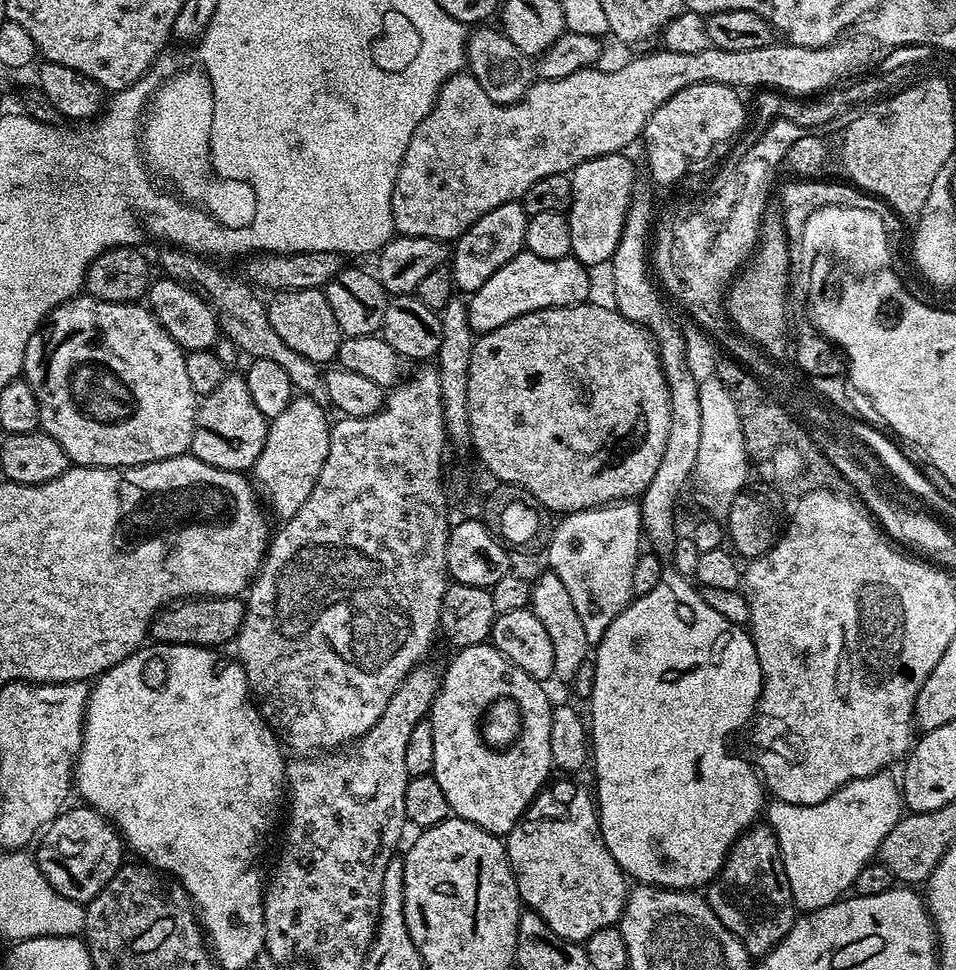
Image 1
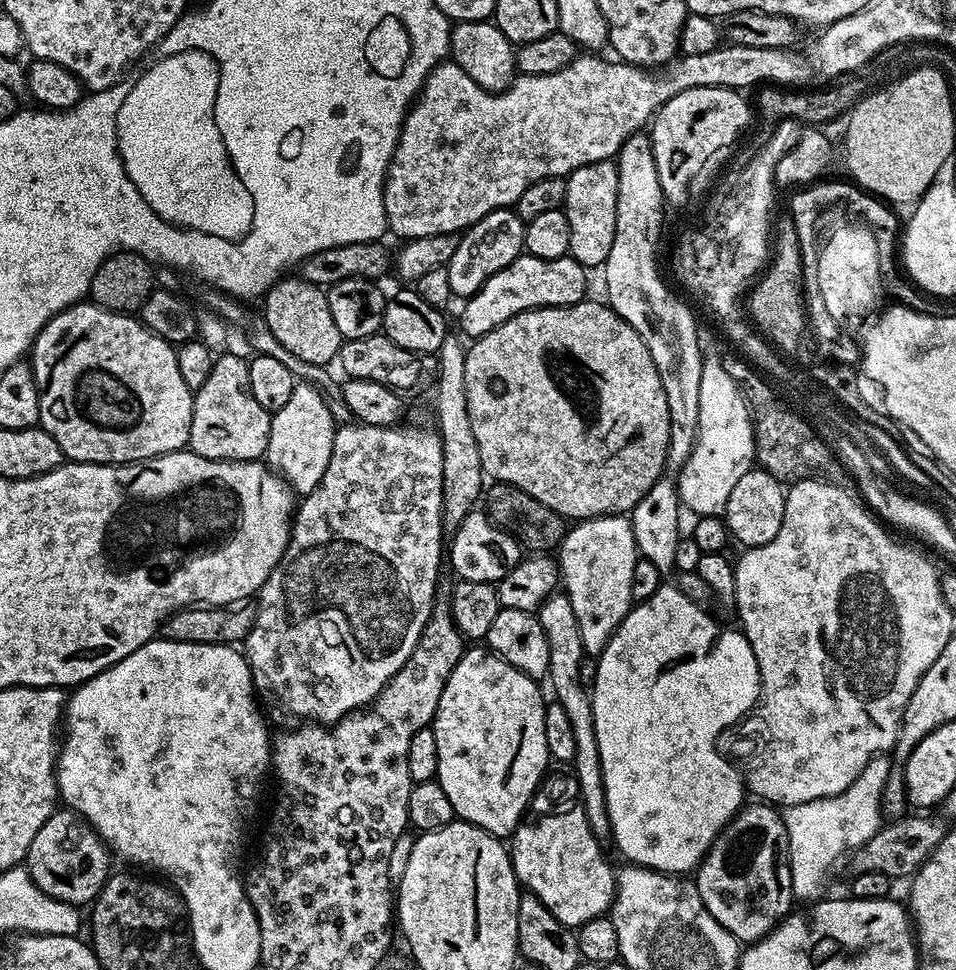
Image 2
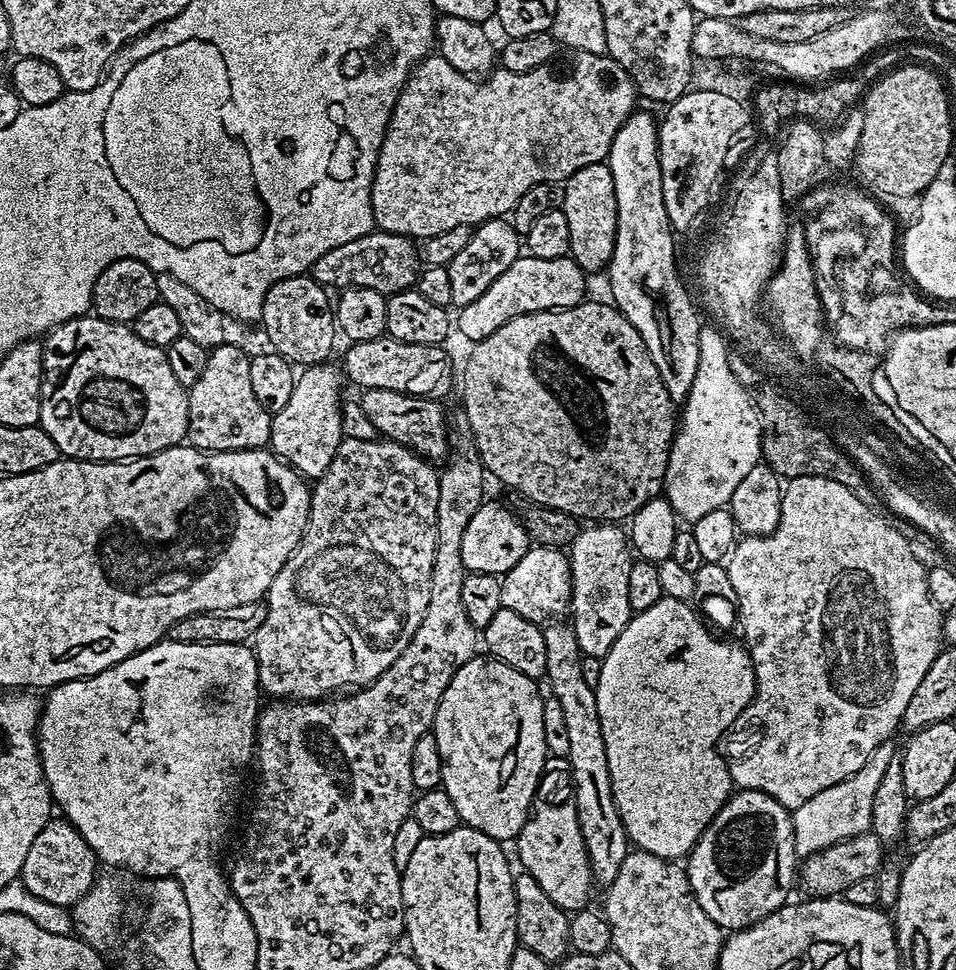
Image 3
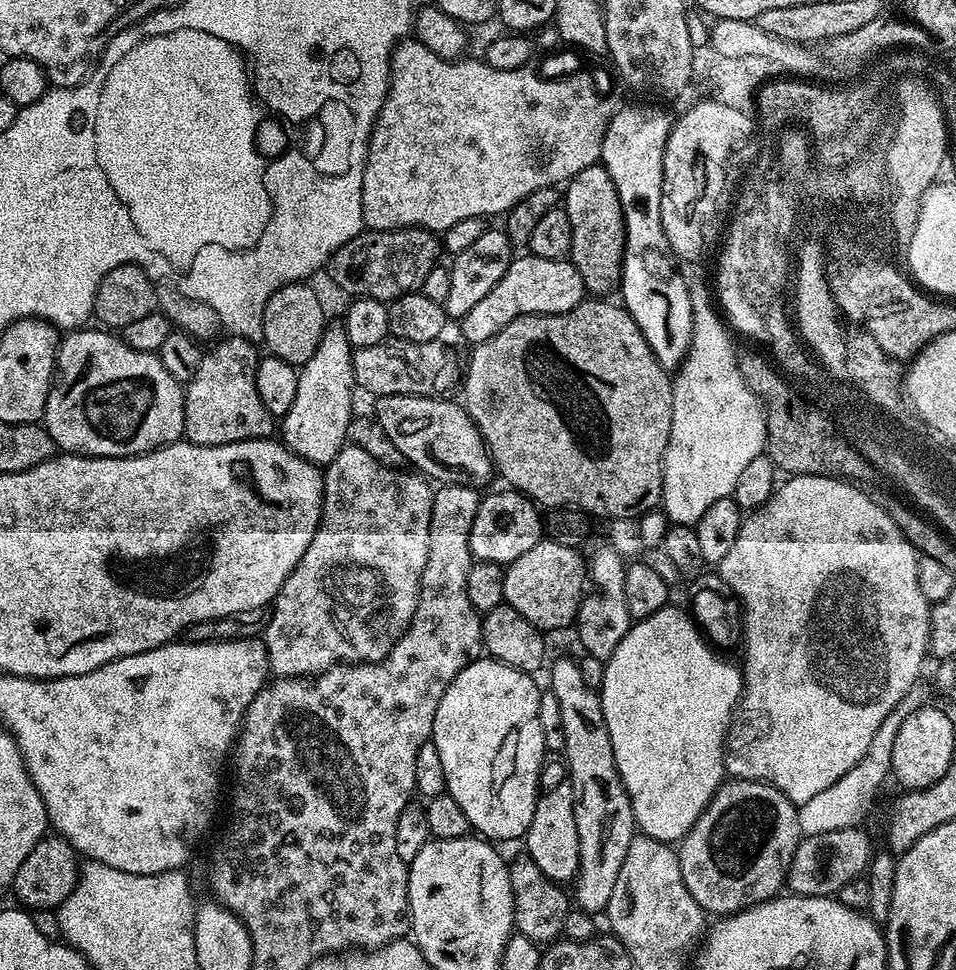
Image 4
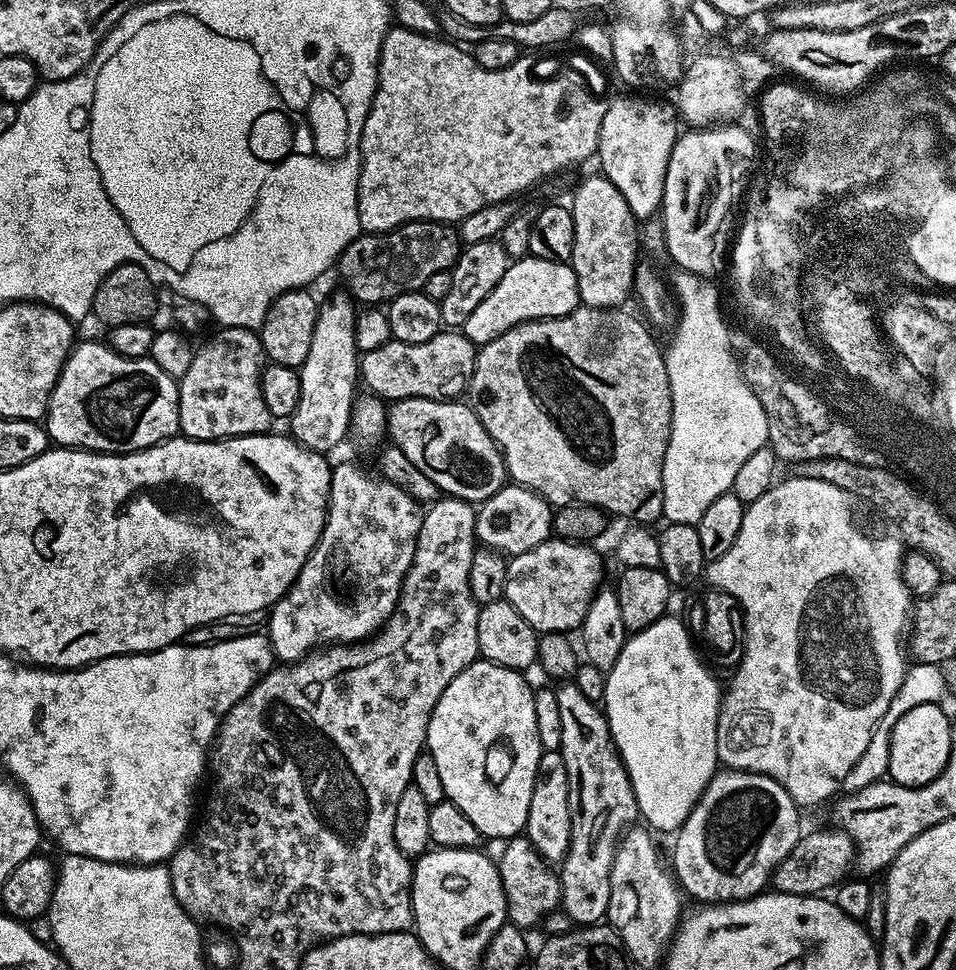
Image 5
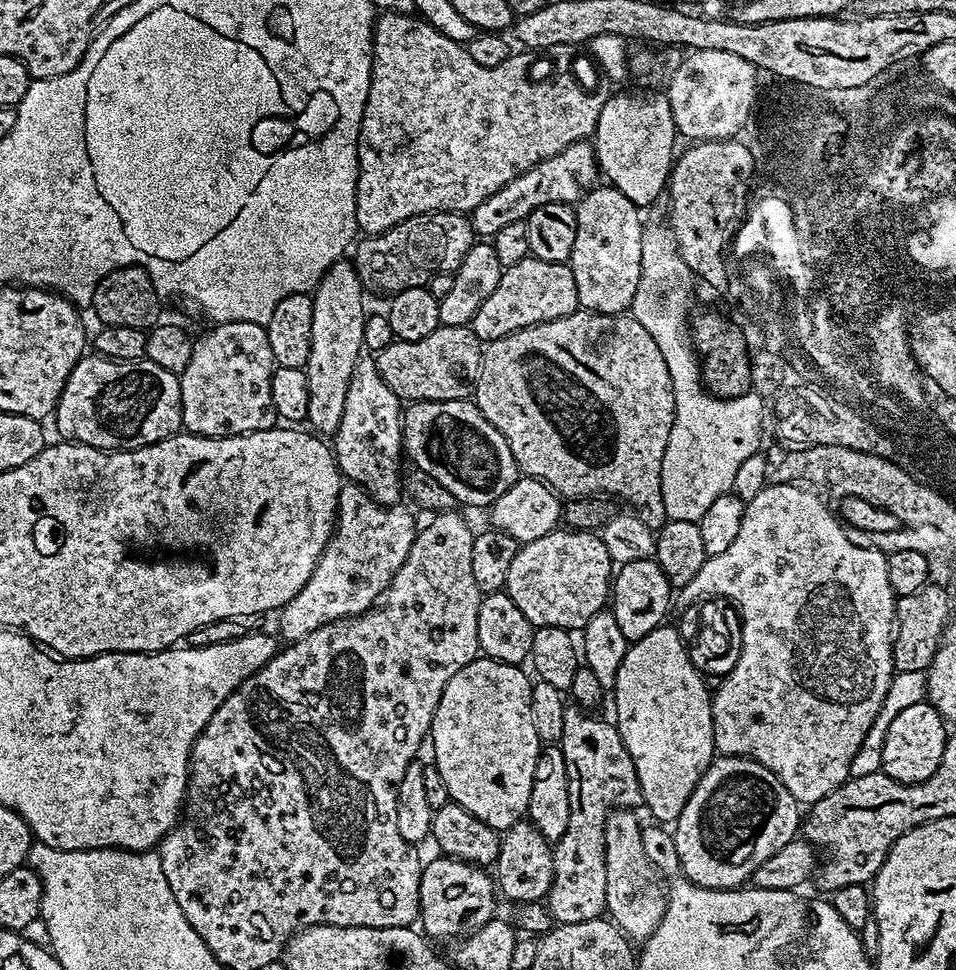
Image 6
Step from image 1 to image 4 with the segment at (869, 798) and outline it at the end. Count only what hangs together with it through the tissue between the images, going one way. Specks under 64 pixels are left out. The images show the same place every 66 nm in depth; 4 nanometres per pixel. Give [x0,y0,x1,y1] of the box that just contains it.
[799,690,922,836]

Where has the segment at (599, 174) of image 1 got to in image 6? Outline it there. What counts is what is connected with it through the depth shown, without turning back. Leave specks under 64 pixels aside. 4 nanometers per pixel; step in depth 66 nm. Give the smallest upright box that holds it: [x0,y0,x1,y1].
[570,186,642,316]

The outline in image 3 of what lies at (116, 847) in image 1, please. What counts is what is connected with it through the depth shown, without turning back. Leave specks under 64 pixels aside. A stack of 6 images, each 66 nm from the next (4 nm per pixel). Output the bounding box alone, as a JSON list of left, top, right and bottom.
[20,818,98,907]

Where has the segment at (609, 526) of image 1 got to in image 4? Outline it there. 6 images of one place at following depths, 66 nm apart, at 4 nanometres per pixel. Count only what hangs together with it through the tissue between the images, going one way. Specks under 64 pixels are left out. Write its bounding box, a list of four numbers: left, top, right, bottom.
[574,548,634,662]

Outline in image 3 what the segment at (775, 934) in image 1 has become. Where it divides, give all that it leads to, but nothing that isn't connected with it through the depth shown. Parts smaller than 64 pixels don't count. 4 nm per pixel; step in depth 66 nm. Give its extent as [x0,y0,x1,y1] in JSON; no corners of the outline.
[686,788,798,930]

